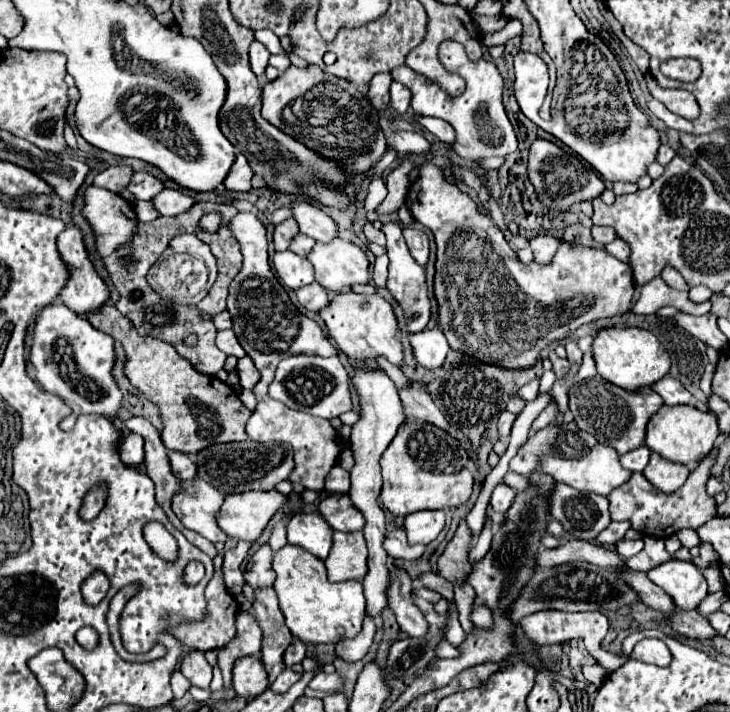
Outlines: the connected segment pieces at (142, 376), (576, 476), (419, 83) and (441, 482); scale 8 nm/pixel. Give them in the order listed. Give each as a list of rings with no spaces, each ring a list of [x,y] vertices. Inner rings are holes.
[[[104,305],[98,313],[86,315],[90,325],[108,333],[116,341],[122,343],[126,353],[124,373],[146,399],[154,401],[160,409],[160,417],[164,421],[162,441],[166,449],[182,451],[182,453],[198,453],[206,445],[214,443],[230,443],[230,441],[246,441],[246,421],[250,411],[242,405],[238,395],[222,381],[210,375],[198,373],[190,361],[180,357],[172,345],[160,341],[156,337],[142,337],[136,333],[132,323],[110,305]]]
[[[576,423],[548,425],[538,433],[530,433],[528,443],[510,461],[510,469],[514,473],[528,475],[538,465],[538,459],[542,459],[540,469],[544,473],[550,473],[556,481],[566,483],[578,491],[596,493],[604,497],[632,477],[632,471],[620,465],[616,449],[610,449],[610,445],[598,445],[598,441],[590,433],[578,429]]]
[[[444,41],[440,45],[440,61],[444,67],[452,73],[458,73],[466,81],[466,91],[460,97],[448,97],[438,83],[430,81],[428,77],[414,73],[410,67],[398,67],[392,71],[394,81],[404,83],[412,91],[412,101],[410,107],[418,115],[430,115],[430,117],[440,117],[448,121],[454,131],[456,131],[456,143],[452,149],[464,159],[464,161],[476,161],[476,157],[506,157],[508,153],[516,151],[516,135],[514,127],[506,117],[504,105],[502,105],[502,89],[504,81],[498,71],[498,67],[492,61],[478,59],[470,61],[464,47],[454,41]]]
[[[404,421],[380,459],[384,481],[380,501],[396,517],[422,509],[454,509],[466,503],[472,493],[474,479],[468,463],[464,445],[444,429],[426,421]]]

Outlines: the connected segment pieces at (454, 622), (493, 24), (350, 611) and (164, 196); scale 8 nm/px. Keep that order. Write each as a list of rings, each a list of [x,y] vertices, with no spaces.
[[[450,601],[448,613],[450,613],[450,621],[448,621],[448,629],[446,629],[446,639],[456,647],[458,643],[464,641],[464,631],[462,631],[462,627],[460,627],[458,609],[456,609],[456,603],[454,603],[454,601]]]
[[[472,13],[472,19],[474,19],[474,25],[476,25],[476,29],[480,31],[480,33],[488,33],[488,31],[498,31],[498,29],[502,29],[504,25],[506,25],[506,21],[508,19],[504,19],[504,17],[480,17],[480,15],[474,15]]]
[[[286,545],[274,555],[272,569],[276,571],[274,591],[290,633],[304,643],[336,643],[340,637],[352,639],[362,629],[366,615],[366,599],[360,581],[330,583],[324,561],[300,547]]]
[[[162,189],[162,193],[158,193],[158,197],[154,197],[150,203],[160,215],[178,215],[194,205],[188,195],[174,189]]]

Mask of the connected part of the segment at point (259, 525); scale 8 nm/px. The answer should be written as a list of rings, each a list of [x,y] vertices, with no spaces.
[[[246,491],[246,493],[230,493],[224,499],[224,505],[220,507],[220,513],[216,517],[218,527],[226,533],[228,541],[226,547],[222,549],[222,555],[226,553],[226,549],[234,549],[234,545],[238,545],[238,541],[256,541],[260,537],[260,533],[264,531],[264,527],[268,525],[270,517],[276,513],[276,509],[286,501],[286,497],[278,491]]]

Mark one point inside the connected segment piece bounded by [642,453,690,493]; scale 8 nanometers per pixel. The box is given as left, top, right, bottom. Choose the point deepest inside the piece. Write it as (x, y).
(664, 475)

